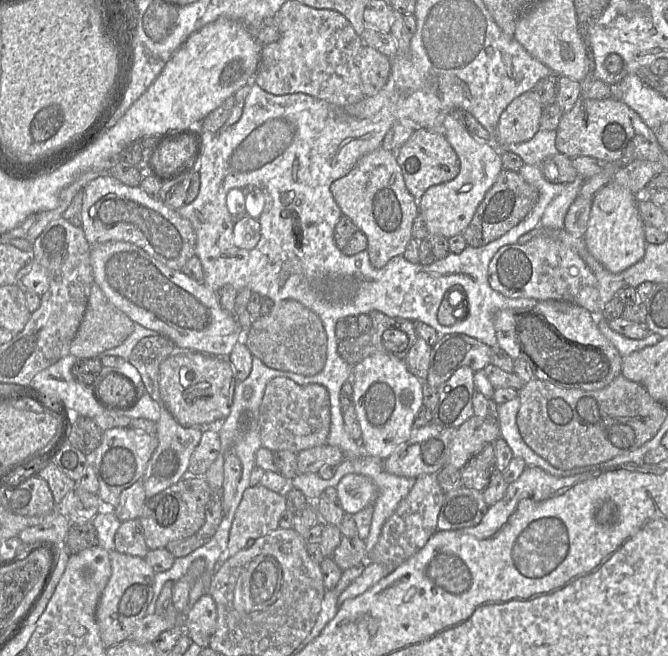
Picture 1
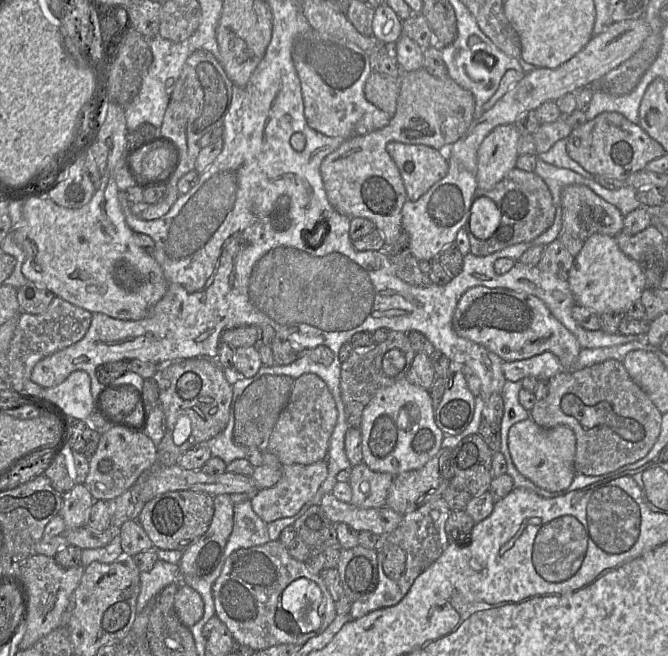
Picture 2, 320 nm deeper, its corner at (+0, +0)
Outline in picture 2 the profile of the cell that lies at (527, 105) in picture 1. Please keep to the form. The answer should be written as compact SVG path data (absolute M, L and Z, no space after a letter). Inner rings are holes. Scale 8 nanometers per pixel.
M507 124L497 126L484 138L477 152L478 192L491 190L516 167L520 136L514 124Z

